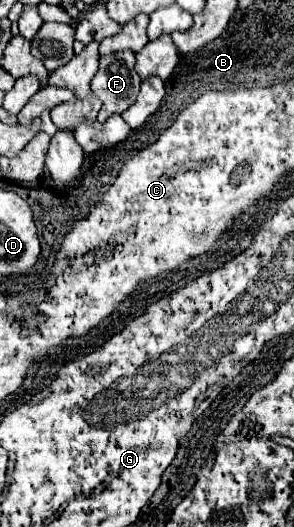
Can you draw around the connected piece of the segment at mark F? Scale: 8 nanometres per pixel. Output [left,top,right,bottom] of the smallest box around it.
[92,51,140,121]

